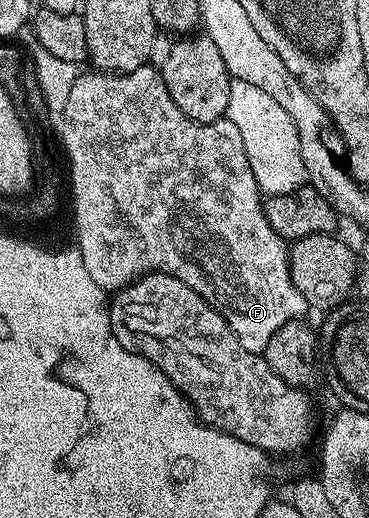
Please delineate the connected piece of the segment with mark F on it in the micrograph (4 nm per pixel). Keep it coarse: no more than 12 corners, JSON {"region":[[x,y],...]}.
{"region":[[152,66],[60,113],[105,294],[186,282],[263,353],[308,304],[238,126]]}

